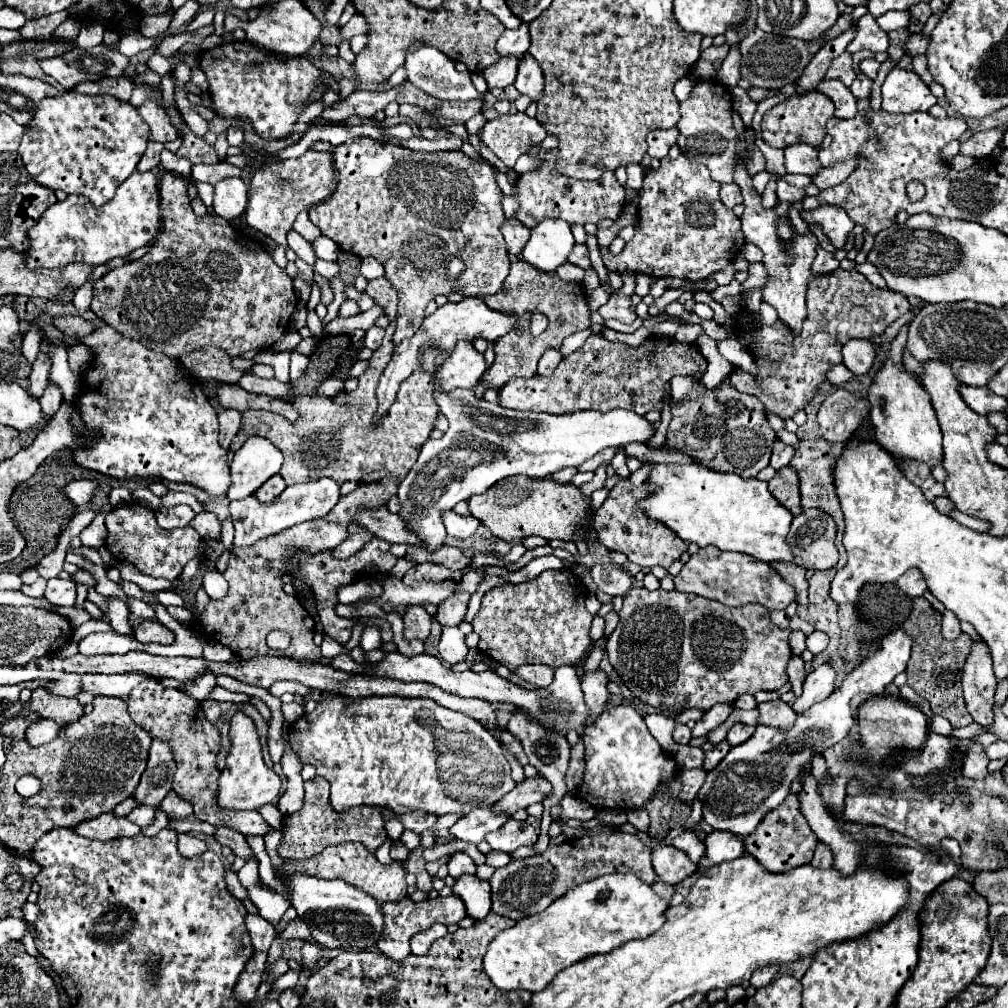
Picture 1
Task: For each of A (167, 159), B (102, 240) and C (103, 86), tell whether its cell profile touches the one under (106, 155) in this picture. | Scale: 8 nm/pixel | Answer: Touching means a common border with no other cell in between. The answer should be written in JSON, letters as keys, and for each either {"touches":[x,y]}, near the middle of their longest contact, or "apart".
{"A":"apart","B":{"touches":[107,201]},"C":{"touches":[100,94]}}

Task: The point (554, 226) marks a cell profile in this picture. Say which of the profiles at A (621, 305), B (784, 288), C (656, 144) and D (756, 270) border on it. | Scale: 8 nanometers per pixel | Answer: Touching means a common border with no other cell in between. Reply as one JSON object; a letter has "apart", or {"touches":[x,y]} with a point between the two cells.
{"A":"apart","B":"apart","C":"apart","D":"apart"}

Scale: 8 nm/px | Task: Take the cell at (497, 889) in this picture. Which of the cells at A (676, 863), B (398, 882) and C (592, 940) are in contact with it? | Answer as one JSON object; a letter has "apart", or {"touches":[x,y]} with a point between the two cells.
{"A":{"touches":[657,873]},"B":"apart","C":{"touches":[593,879]}}

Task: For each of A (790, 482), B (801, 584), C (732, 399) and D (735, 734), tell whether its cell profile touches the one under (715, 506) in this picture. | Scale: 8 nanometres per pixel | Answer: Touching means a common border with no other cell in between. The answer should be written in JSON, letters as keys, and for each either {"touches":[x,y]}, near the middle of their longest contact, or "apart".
{"A":{"touches":[778,501]},"B":{"touches":[781,560]},"C":{"touches":[727,472]},"D":"apart"}

